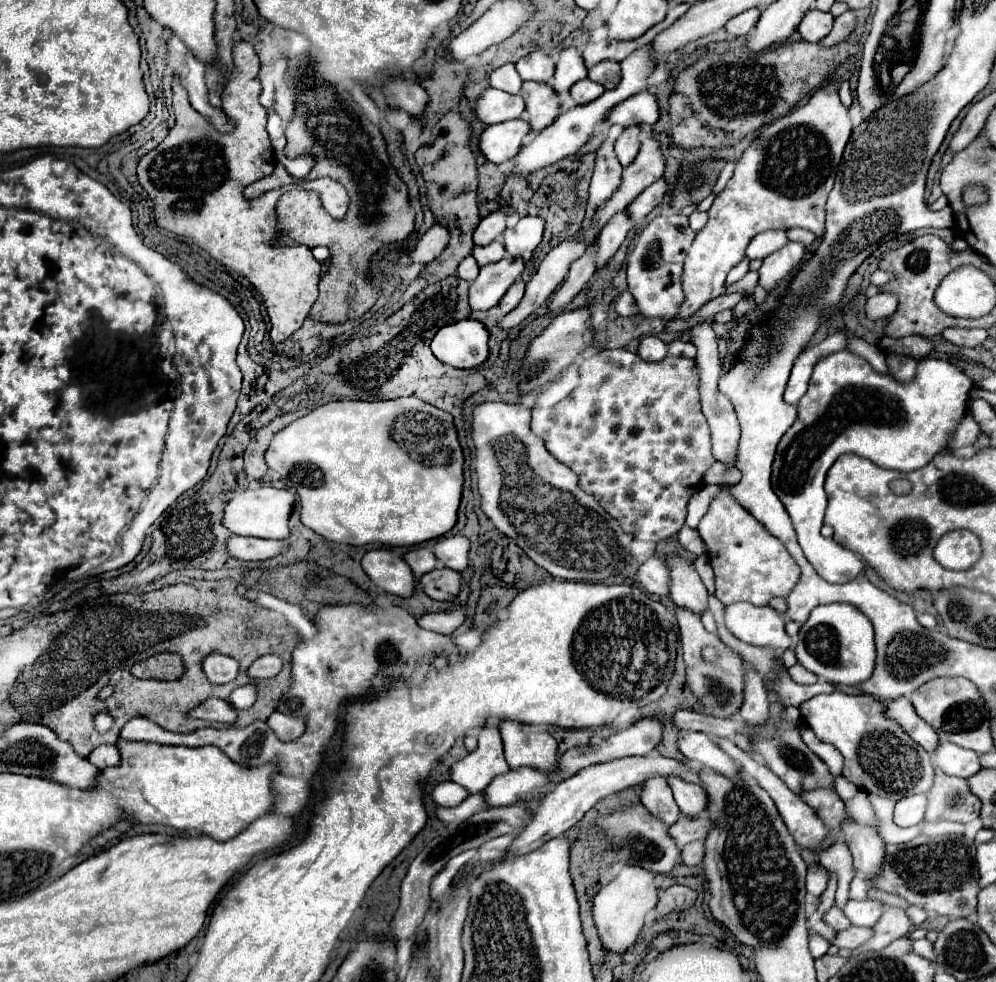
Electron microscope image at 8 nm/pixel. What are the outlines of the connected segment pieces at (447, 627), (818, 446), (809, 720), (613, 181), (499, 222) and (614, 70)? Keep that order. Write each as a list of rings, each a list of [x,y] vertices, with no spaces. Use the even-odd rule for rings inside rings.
[[[458,607],[458,609],[452,609],[452,611],[440,611],[440,613],[422,615],[418,619],[418,625],[424,627],[424,629],[442,633],[442,635],[450,635],[456,627],[460,627],[464,623],[464,619],[466,619],[466,609]]]
[[[848,349],[830,353],[830,357],[822,357],[822,361],[814,365],[808,391],[798,401],[798,417],[778,443],[776,459],[772,465],[772,489],[778,495],[778,499],[784,503],[788,515],[792,517],[794,529],[798,531],[798,543],[806,559],[814,565],[814,569],[822,579],[826,579],[828,583],[848,583],[854,581],[866,569],[860,555],[820,535],[822,517],[826,509],[826,493],[822,487],[826,471],[844,453],[856,453],[860,457],[870,459],[882,469],[894,469],[900,473],[910,473],[928,465],[934,453],[946,449],[948,437],[952,435],[958,421],[964,417],[968,391],[972,389],[972,385],[974,383],[970,377],[966,377],[954,365],[942,359],[918,361],[916,375],[910,383],[902,383],[890,375],[876,373],[864,357]]]
[[[842,691],[816,695],[800,705],[802,719],[816,737],[834,745],[842,753],[842,775],[858,789],[890,801],[900,801],[902,797],[916,793],[928,793],[934,783],[930,753],[914,743],[894,721],[886,719],[882,709],[884,705],[870,695],[848,695]]]
[[[596,155],[596,165],[594,165],[594,175],[590,183],[590,199],[588,199],[588,209],[582,227],[586,229],[590,225],[590,217],[594,209],[604,203],[620,185],[620,175],[622,175],[622,165],[616,159],[606,159],[602,155]]]
[[[494,211],[488,217],[484,217],[474,231],[474,243],[488,245],[492,239],[502,235],[502,231],[506,229],[506,219],[508,219],[508,215],[502,211]]]
[[[602,61],[588,71],[588,77],[592,81],[602,83],[606,89],[614,89],[618,85],[618,81],[622,79],[620,63],[618,61]]]

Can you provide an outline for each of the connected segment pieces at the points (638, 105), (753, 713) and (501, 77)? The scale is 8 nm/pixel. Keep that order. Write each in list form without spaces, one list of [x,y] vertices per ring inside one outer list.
[[[642,91],[634,97],[628,97],[622,101],[622,105],[616,105],[610,111],[610,117],[606,117],[606,125],[640,125],[640,123],[656,123],[658,121],[658,103],[656,97],[650,91]]]
[[[748,667],[746,671],[746,689],[744,689],[744,705],[740,709],[740,717],[750,725],[760,725],[770,715],[770,701],[762,683],[762,677]]]
[[[506,63],[506,65],[498,67],[490,77],[490,85],[494,89],[502,89],[506,93],[518,93],[520,87],[522,87],[522,79],[518,77],[516,65],[514,63]]]

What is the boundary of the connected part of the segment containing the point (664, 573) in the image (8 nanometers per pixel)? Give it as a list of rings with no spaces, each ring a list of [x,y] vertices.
[[[650,557],[640,569],[638,569],[638,579],[640,583],[644,585],[644,589],[648,593],[654,593],[654,595],[668,595],[668,589],[670,589],[670,569],[668,565],[658,559],[658,557]]]

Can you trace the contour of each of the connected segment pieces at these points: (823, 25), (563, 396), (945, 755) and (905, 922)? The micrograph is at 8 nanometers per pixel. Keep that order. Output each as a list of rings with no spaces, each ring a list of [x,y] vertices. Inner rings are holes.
[[[810,9],[806,13],[806,17],[802,17],[800,25],[798,25],[798,33],[804,41],[810,43],[818,43],[822,37],[826,37],[832,29],[832,21],[834,17],[830,13],[818,11],[818,9]]]
[[[602,349],[580,363],[572,363],[562,373],[562,377],[556,379],[538,397],[538,401],[532,409],[532,433],[544,441],[544,445],[546,445],[546,449],[550,449],[552,457],[562,461],[564,465],[570,465],[570,469],[574,469],[574,473],[578,473],[578,485],[582,485],[582,489],[586,489],[586,493],[594,493],[594,499],[606,509],[606,513],[610,513],[610,517],[614,517],[618,521],[618,525],[622,525],[622,529],[626,533],[634,535],[634,539],[652,541],[652,543],[660,543],[660,541],[680,533],[680,529],[684,527],[686,505],[688,505],[690,497],[698,489],[702,489],[704,473],[716,463],[712,457],[712,451],[710,451],[708,423],[700,411],[700,401],[698,401],[698,371],[694,367],[694,361],[684,359],[684,357],[664,357],[658,363],[648,363],[648,361],[640,359],[636,353],[626,351],[626,349]]]
[[[938,743],[938,749],[934,751],[934,767],[942,769],[946,775],[956,775],[956,777],[972,777],[980,765],[978,765],[978,755],[974,751],[962,749],[954,743]]]
[[[886,907],[882,917],[876,921],[876,925],[872,929],[874,929],[874,937],[870,937],[870,941],[866,941],[866,945],[862,945],[862,949],[854,949],[852,957],[856,957],[858,953],[864,953],[864,951],[870,951],[870,949],[884,949],[898,937],[908,935],[912,929],[912,923],[906,917],[904,909]]]

